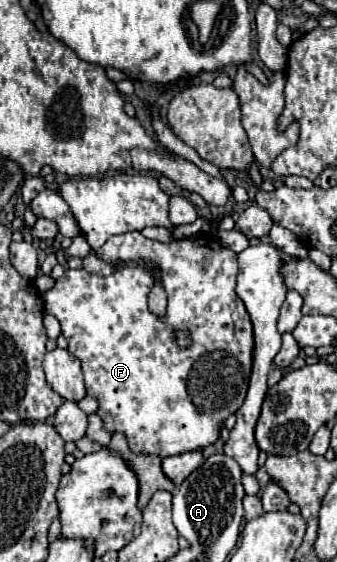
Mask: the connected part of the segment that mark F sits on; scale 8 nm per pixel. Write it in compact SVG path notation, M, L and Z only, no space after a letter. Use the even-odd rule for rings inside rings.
M129 232L129 234L121 234L121 236L111 236L111 240L107 240L99 250L97 250L97 256L109 264L115 264L115 262L121 262L121 270L113 272L111 276L97 276L97 274L89 274L85 270L65 270L65 274L55 282L55 286L43 294L43 302L45 302L45 312L47 314L53 314L59 322L61 322L61 332L63 336L67 338L69 342L69 352L73 356L79 358L81 362L81 368L83 368L83 376L85 376L85 390L87 390L87 396L93 396L99 400L99 408L97 408L97 414L101 416L103 420L103 426L109 434L125 434L127 438L127 444L131 448L131 452L135 454L157 454L161 458L165 456L177 456L177 454L183 454L183 452L193 452L193 450L203 450L211 444L217 442L219 434L221 434L221 428L225 424L225 420L235 414L243 400L245 400L245 394L247 394L247 386L249 386L249 376L251 376L251 350L253 346L245 344L245 340L237 340L235 338L235 322L233 322L233 312L237 308L237 294L235 294L235 276L237 276L237 254L225 246L219 244L219 240L211 234L199 234L199 236L193 236L193 238L183 238L183 240L173 240L169 244L163 244L163 242L157 242L157 240L149 240L145 238L141 232ZM141 262L153 262L161 268L161 282L163 282L163 288L167 292L167 310L163 316L155 316L149 306L147 306L147 294L151 292L153 288L153 278L147 274L145 266ZM175 332L187 332L189 338L191 338L191 344L189 346L179 346L177 344L177 338L175 338Z

